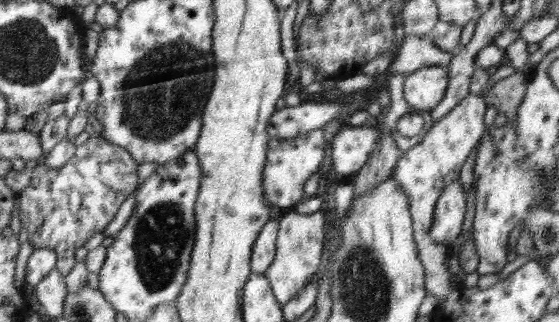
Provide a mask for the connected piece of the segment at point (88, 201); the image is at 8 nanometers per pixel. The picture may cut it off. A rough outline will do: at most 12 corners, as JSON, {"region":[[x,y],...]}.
{"region":[[89,136],[17,197],[66,276],[138,186],[125,147]]}

